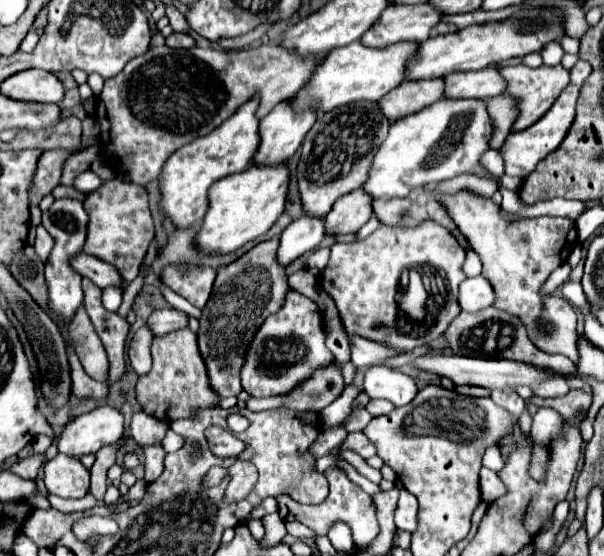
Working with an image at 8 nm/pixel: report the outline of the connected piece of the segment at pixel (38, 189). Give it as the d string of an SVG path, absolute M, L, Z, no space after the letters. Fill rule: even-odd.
M49 150L49 152L41 154L35 176L33 176L33 186L29 188L31 206L37 206L41 202L41 198L51 194L51 190L59 184L61 168L63 168L63 162L67 156L69 156L67 150Z

